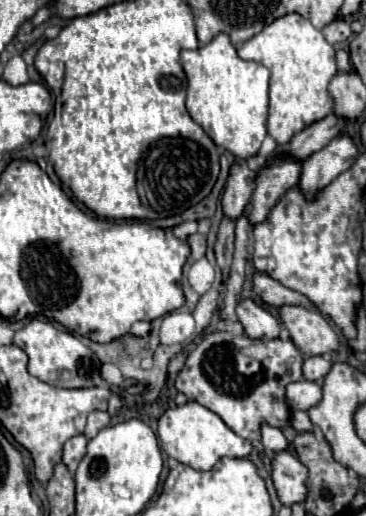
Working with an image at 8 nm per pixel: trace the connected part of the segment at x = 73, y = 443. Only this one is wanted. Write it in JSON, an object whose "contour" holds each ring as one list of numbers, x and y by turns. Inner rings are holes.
{"contour":[[78,434,78,436,72,436,66,444,64,444,64,456,62,456,62,462,68,466,68,470,74,474,82,456,86,454,86,438,84,434]]}

